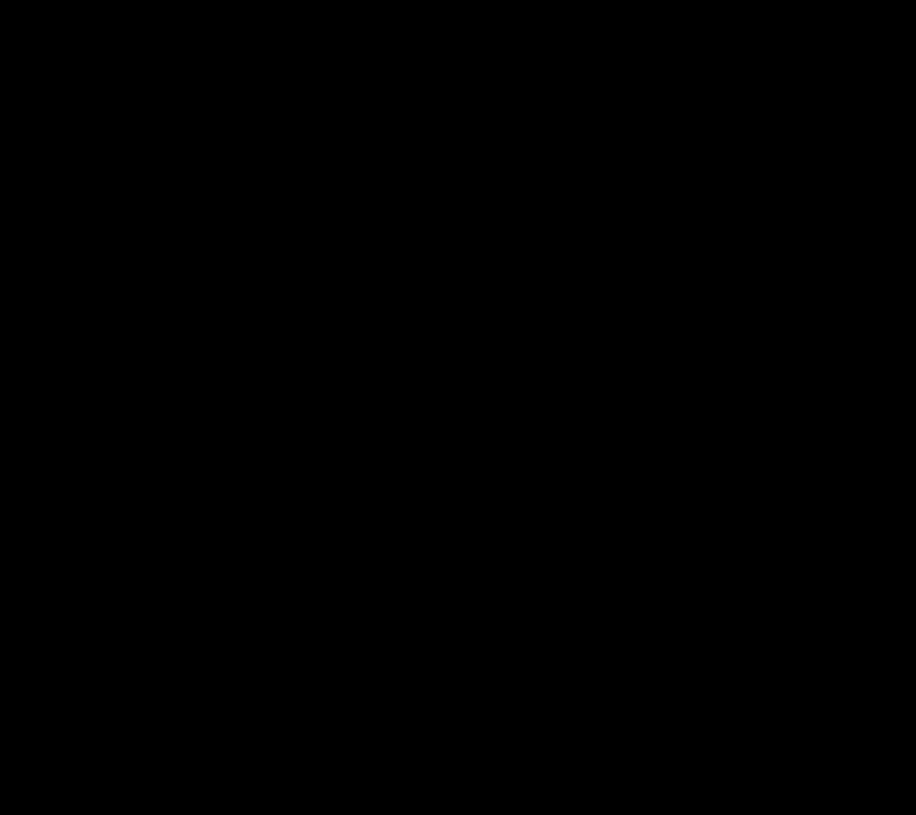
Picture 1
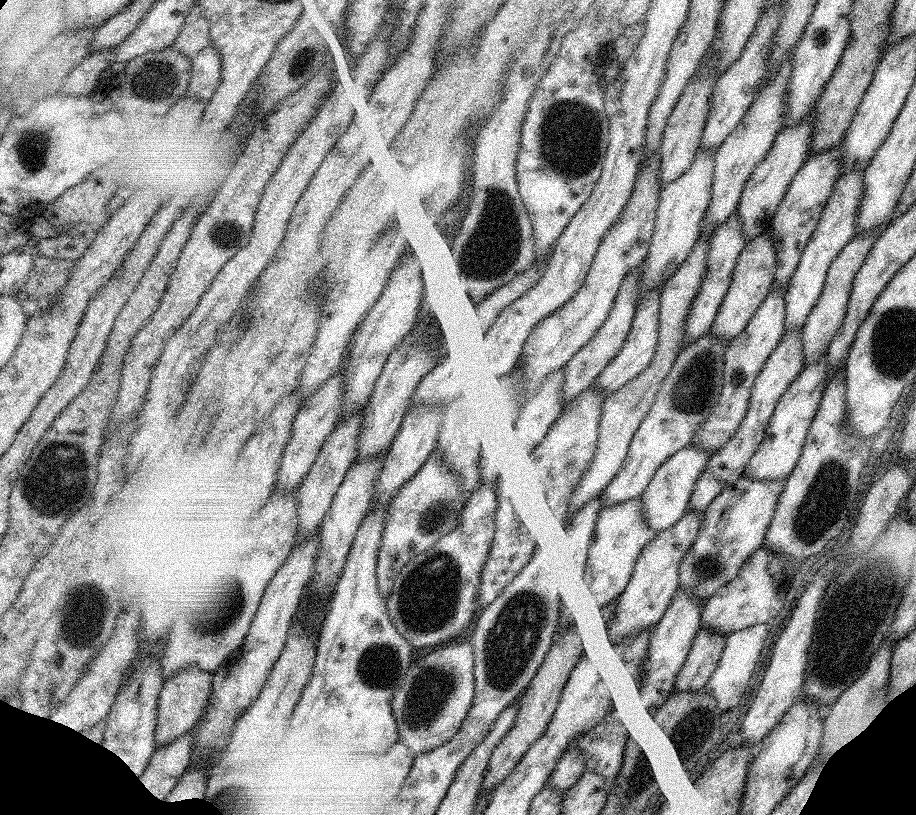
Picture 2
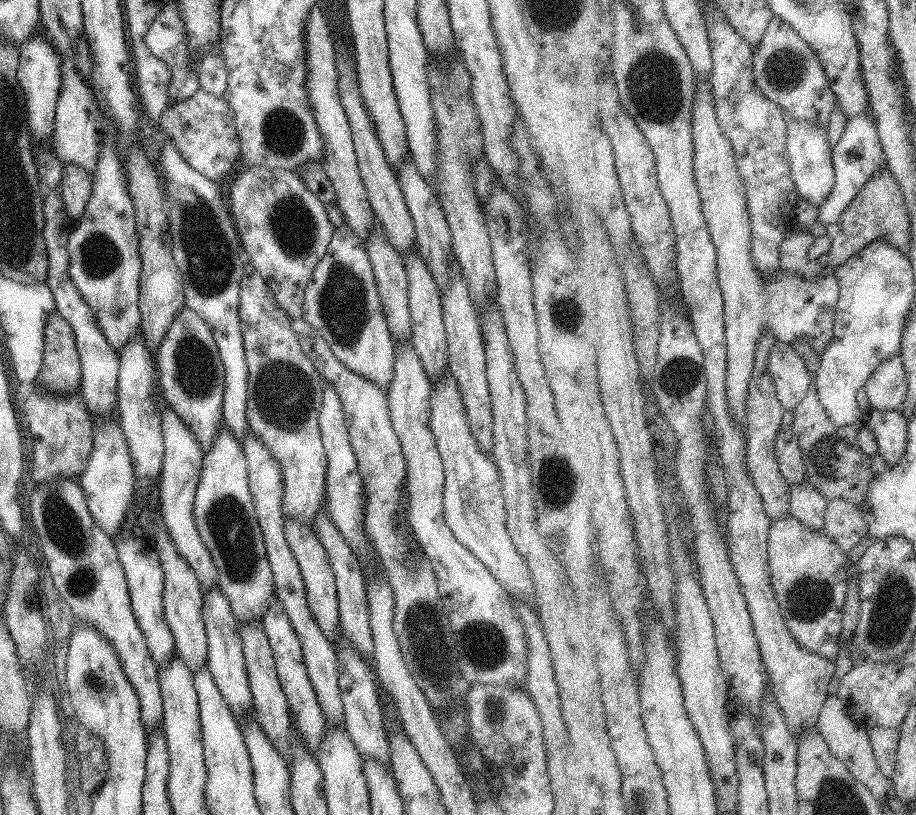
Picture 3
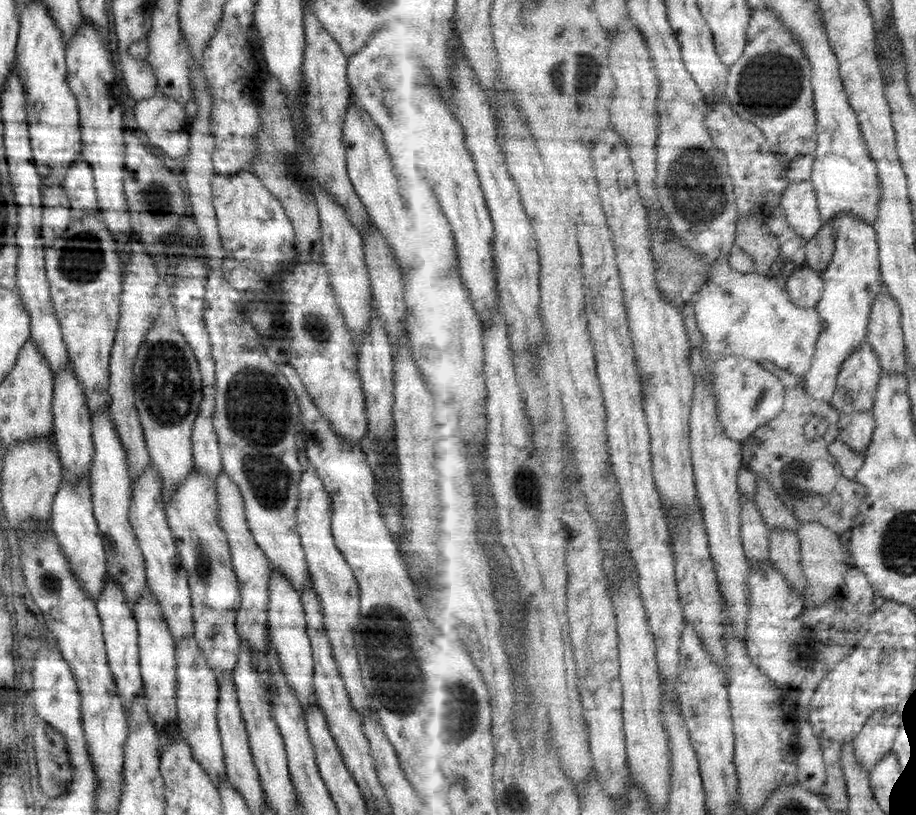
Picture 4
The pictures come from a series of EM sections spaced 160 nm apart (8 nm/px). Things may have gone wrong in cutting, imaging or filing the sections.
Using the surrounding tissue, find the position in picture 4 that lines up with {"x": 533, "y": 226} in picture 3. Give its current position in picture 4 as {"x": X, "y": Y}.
{"x": 507, "y": 228}

